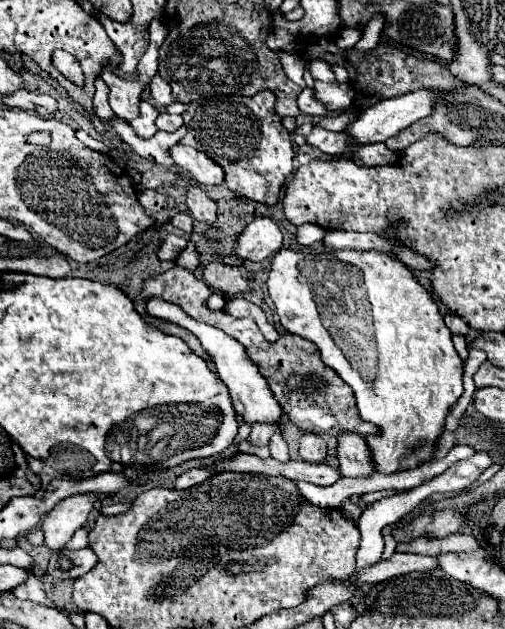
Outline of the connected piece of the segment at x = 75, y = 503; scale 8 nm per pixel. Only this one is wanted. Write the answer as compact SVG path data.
M87 492L61 500L41 522L41 530L45 534L45 546L49 546L51 550L63 548L71 540L75 530L79 530L87 522L95 502L105 500L109 496L111 494Z

